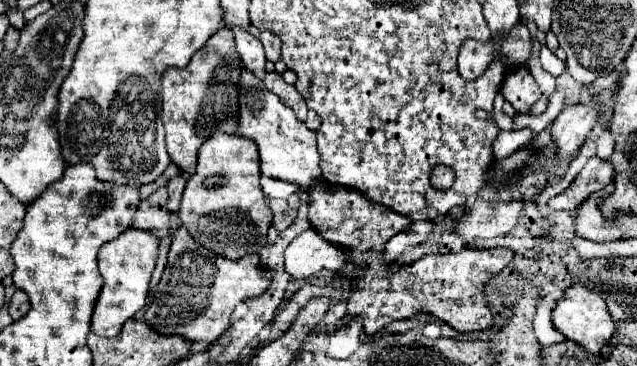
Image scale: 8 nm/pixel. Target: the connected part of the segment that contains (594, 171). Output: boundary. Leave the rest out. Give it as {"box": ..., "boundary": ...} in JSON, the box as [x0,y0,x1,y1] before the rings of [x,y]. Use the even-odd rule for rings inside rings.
{"box":[549,156,615,210],"boundary":[[[593,156],[587,166],[579,172],[579,176],[573,180],[573,184],[553,200],[549,200],[549,210],[575,210],[579,204],[583,204],[593,192],[601,190],[603,186],[611,184],[615,180],[615,170],[611,162],[605,162],[597,156]]]}

